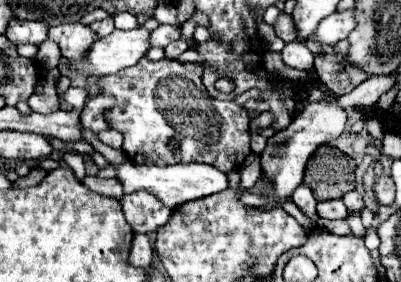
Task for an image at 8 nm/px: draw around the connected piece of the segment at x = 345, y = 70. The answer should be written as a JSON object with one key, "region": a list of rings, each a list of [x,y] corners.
{"region":[[[312,38],[306,40],[306,46],[316,56],[314,64],[316,64],[318,78],[324,82],[324,86],[332,94],[344,96],[344,94],[352,92],[358,84],[362,84],[364,80],[370,78],[370,76],[364,76],[364,72],[360,72],[356,66],[352,66],[348,58],[338,60],[334,46],[320,48],[320,44],[316,44],[316,40],[312,40]]]}

